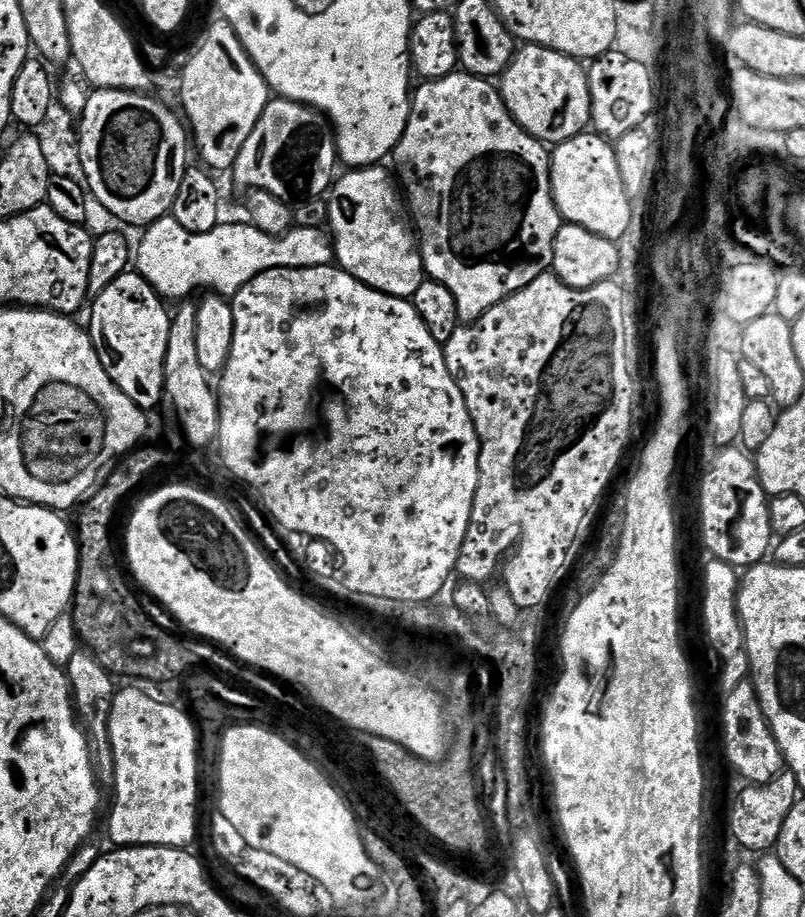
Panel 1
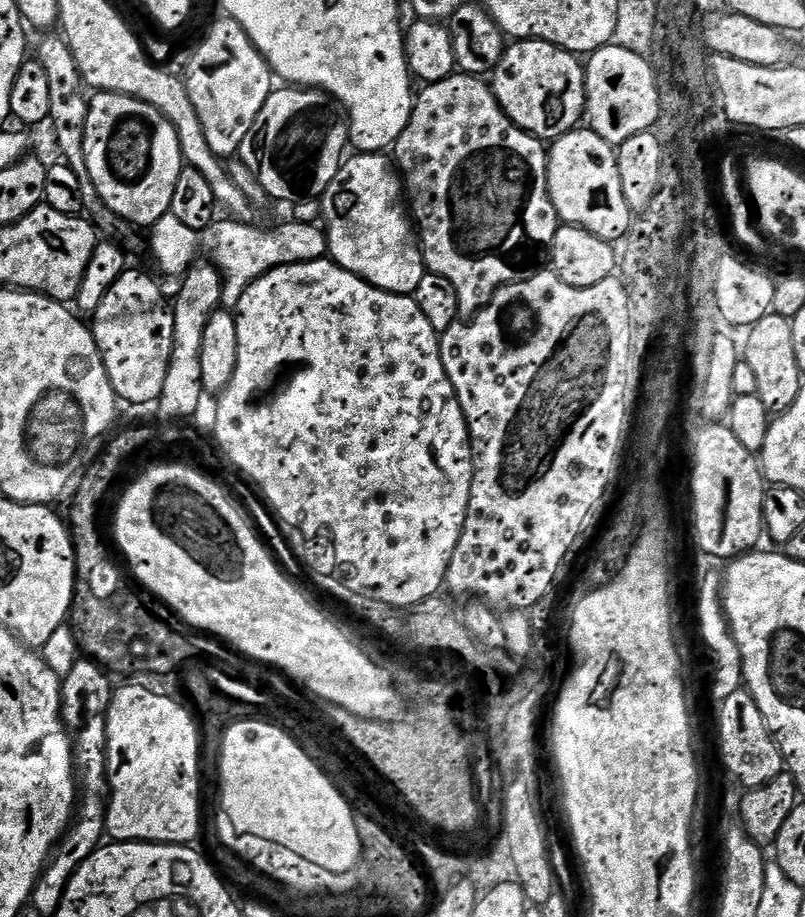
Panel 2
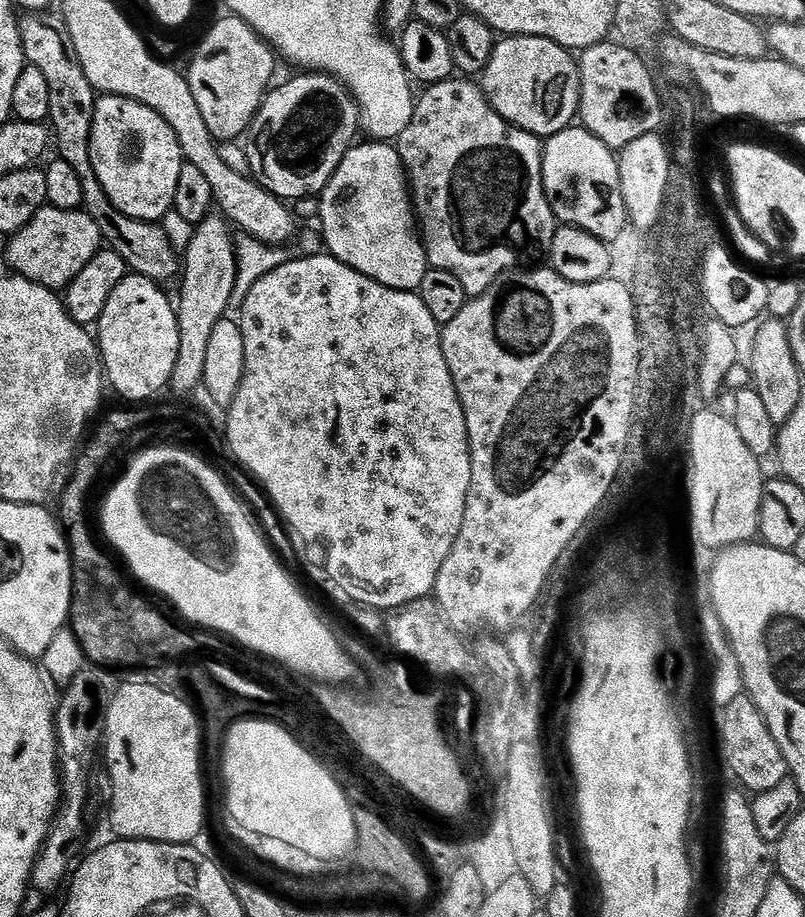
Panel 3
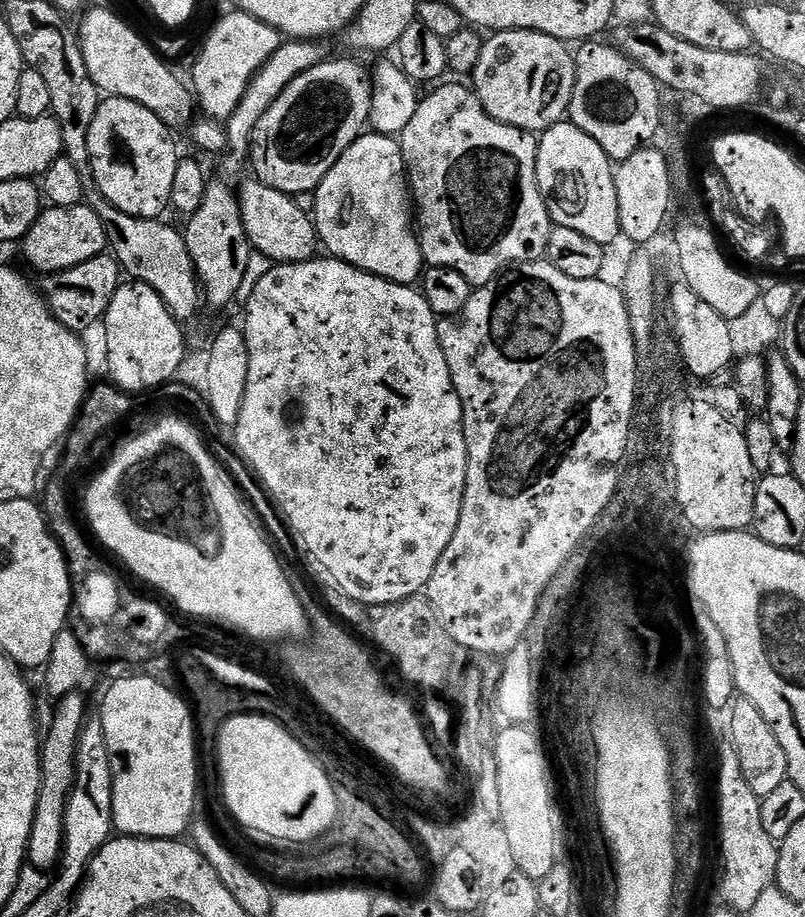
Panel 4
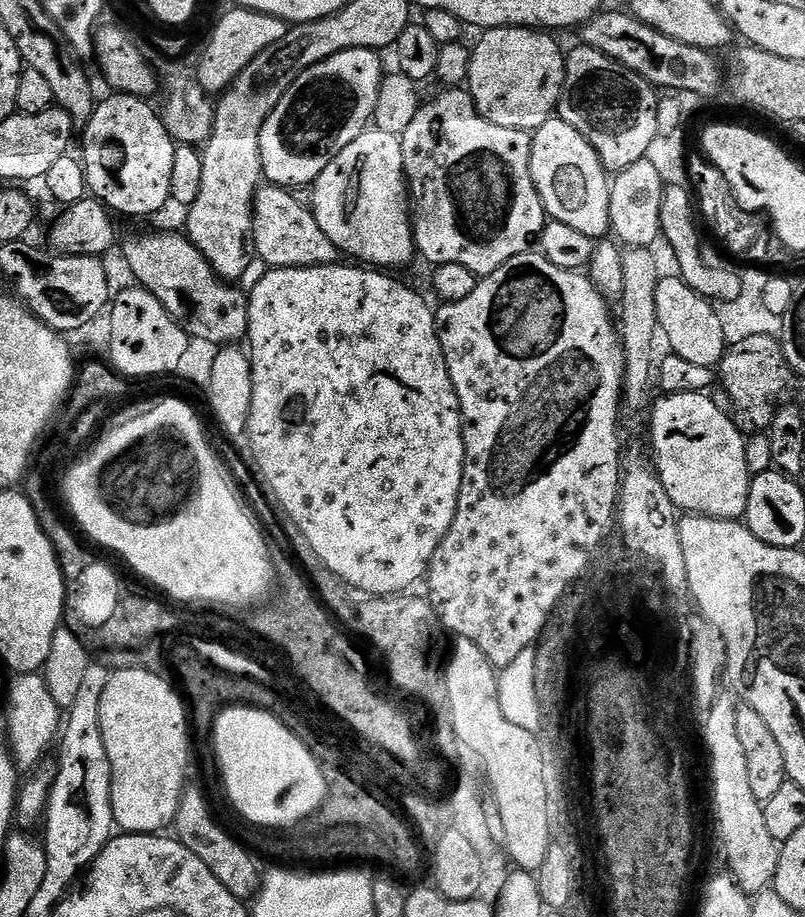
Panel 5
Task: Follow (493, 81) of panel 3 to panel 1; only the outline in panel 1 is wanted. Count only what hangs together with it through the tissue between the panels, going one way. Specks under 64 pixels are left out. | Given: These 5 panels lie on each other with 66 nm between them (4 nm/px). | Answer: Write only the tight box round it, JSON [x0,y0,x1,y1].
[499,44,592,146]

